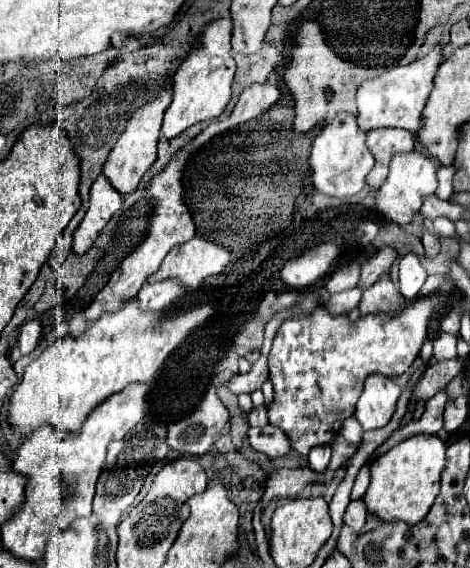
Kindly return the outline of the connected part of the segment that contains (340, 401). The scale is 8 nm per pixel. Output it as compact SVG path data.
M437 294L407 302L407 308L395 316L367 314L349 330L347 316L331 316L325 306L317 306L305 316L293 316L281 322L271 352L269 378L273 380L275 400L269 406L269 424L281 428L293 442L293 450L307 456L311 448L331 442L345 418L355 412L369 374L401 376L417 358L431 314L441 306Z

